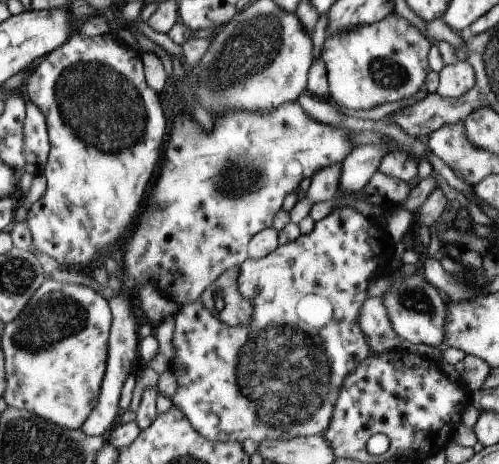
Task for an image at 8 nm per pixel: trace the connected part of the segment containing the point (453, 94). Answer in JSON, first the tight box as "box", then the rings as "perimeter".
{"box":[438,61,476,98],"perimeter":[[[468,61],[457,62],[454,65],[445,65],[439,71],[438,95],[443,98],[457,98],[476,85],[474,68]]]}

